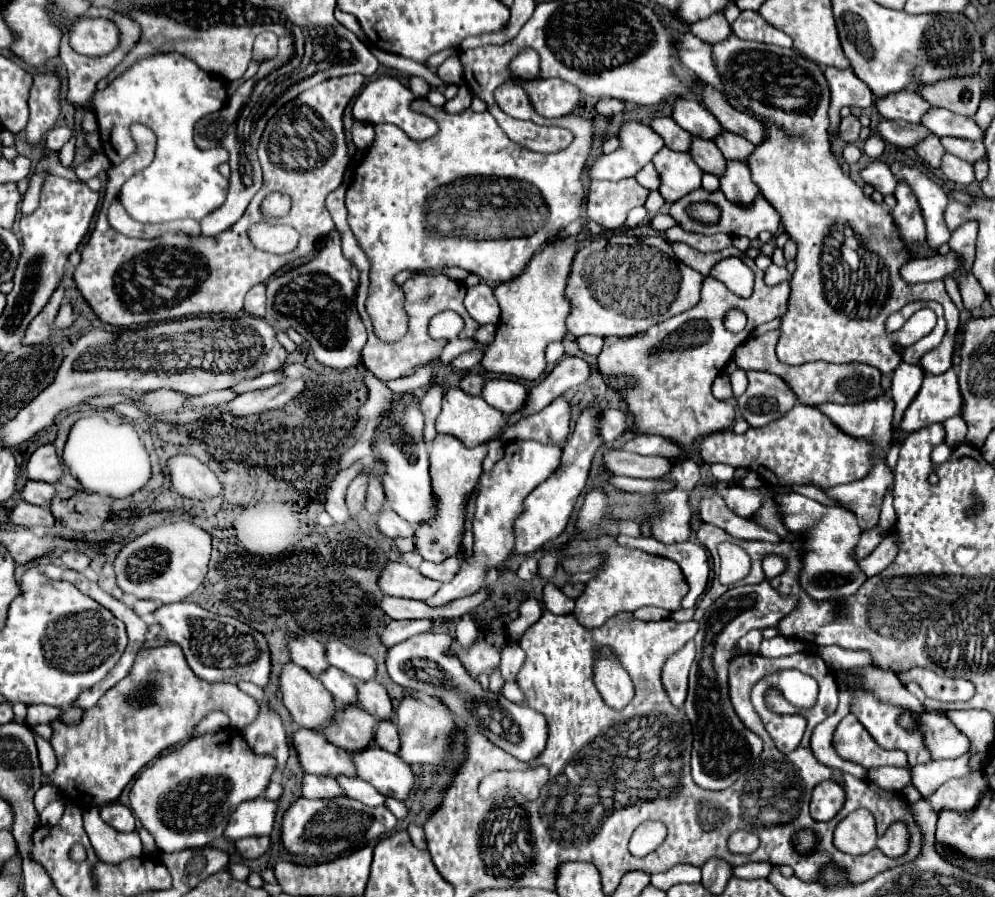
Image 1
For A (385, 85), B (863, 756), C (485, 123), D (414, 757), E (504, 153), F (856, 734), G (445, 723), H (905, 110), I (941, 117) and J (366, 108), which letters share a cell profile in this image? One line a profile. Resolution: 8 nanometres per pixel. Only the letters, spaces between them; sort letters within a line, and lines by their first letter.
A J
B F
C E
D G
H
I

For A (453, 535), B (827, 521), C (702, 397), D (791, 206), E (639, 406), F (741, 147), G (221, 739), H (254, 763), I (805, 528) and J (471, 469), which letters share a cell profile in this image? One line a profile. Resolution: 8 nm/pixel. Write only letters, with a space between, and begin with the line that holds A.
A J
B I
C E
D
F
G H

